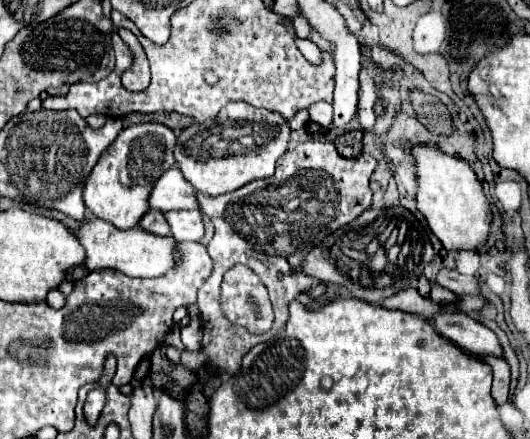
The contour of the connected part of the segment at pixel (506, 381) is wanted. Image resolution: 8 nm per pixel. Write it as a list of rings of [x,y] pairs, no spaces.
[[[472,354],[472,356],[492,366],[492,370],[494,370],[494,382],[492,382],[494,402],[504,404],[508,400],[508,386],[510,386],[510,368],[508,368],[506,360],[496,358],[496,356],[478,356],[478,354]]]

